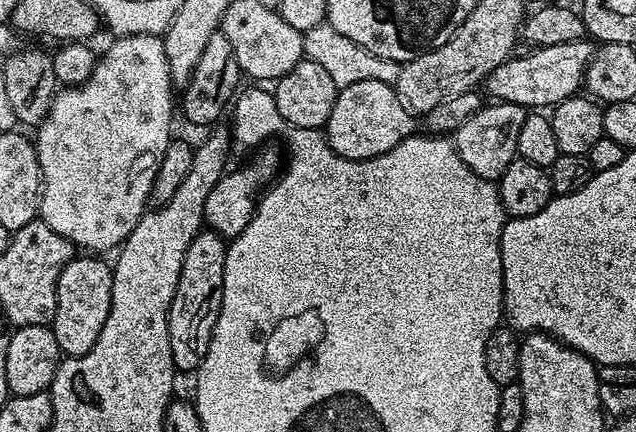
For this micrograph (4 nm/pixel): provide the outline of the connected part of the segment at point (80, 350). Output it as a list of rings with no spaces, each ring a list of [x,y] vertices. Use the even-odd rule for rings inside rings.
[[[93,253],[82,254],[80,257],[74,257],[71,262],[63,269],[63,273],[59,273],[59,281],[57,282],[57,308],[55,309],[55,317],[52,321],[52,329],[55,333],[55,341],[59,341],[59,349],[62,356],[72,357],[87,353],[87,349],[91,349],[91,345],[95,345],[95,341],[99,341],[99,333],[103,333],[103,325],[107,325],[107,313],[111,313],[111,285],[113,284],[113,268],[107,262],[104,263],[104,258],[98,257]]]

